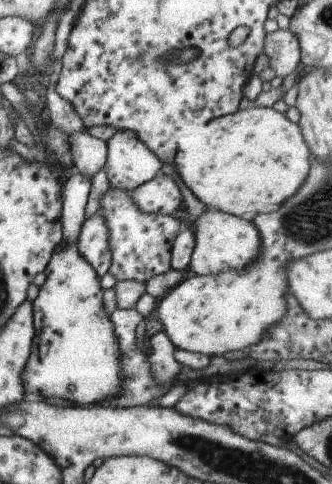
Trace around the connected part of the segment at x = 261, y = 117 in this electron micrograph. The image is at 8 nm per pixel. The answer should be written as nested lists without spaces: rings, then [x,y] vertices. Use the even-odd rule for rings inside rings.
[[[250,104],[248,108],[244,110],[236,110],[234,113],[222,116],[221,118],[214,118],[208,125],[208,132],[204,134],[204,126],[202,126],[202,138],[198,140],[198,150],[186,150],[186,152],[179,153],[172,162],[176,172],[178,172],[182,182],[186,185],[188,190],[206,206],[206,208],[217,209],[224,213],[232,214],[233,216],[245,219],[246,221],[252,221],[258,214],[269,214],[275,212],[288,198],[294,197],[300,186],[305,184],[307,177],[309,176],[310,167],[310,154],[307,150],[307,145],[301,136],[301,131],[296,123],[290,122],[286,119],[284,114],[279,114],[271,107],[256,107],[254,104]],[[226,152],[226,164],[212,164],[212,154],[224,154]]]

